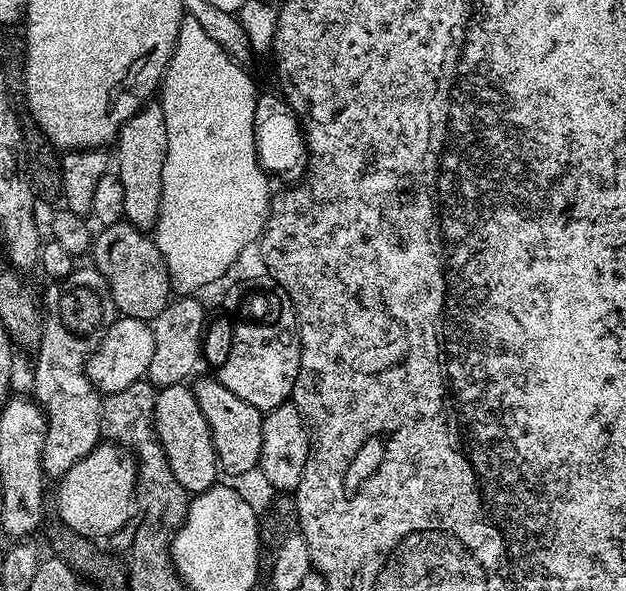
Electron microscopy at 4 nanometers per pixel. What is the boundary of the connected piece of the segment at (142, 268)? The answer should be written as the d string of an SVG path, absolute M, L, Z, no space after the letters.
M124 220L110 226L101 226L98 231L91 242L91 255L93 254L91 262L103 276L103 280L107 280L107 288L111 288L111 296L118 311L126 318L152 323L153 318L159 316L159 312L163 312L163 308L167 308L167 304L171 301L167 264L159 252L156 241L148 233L136 230L130 222Z

